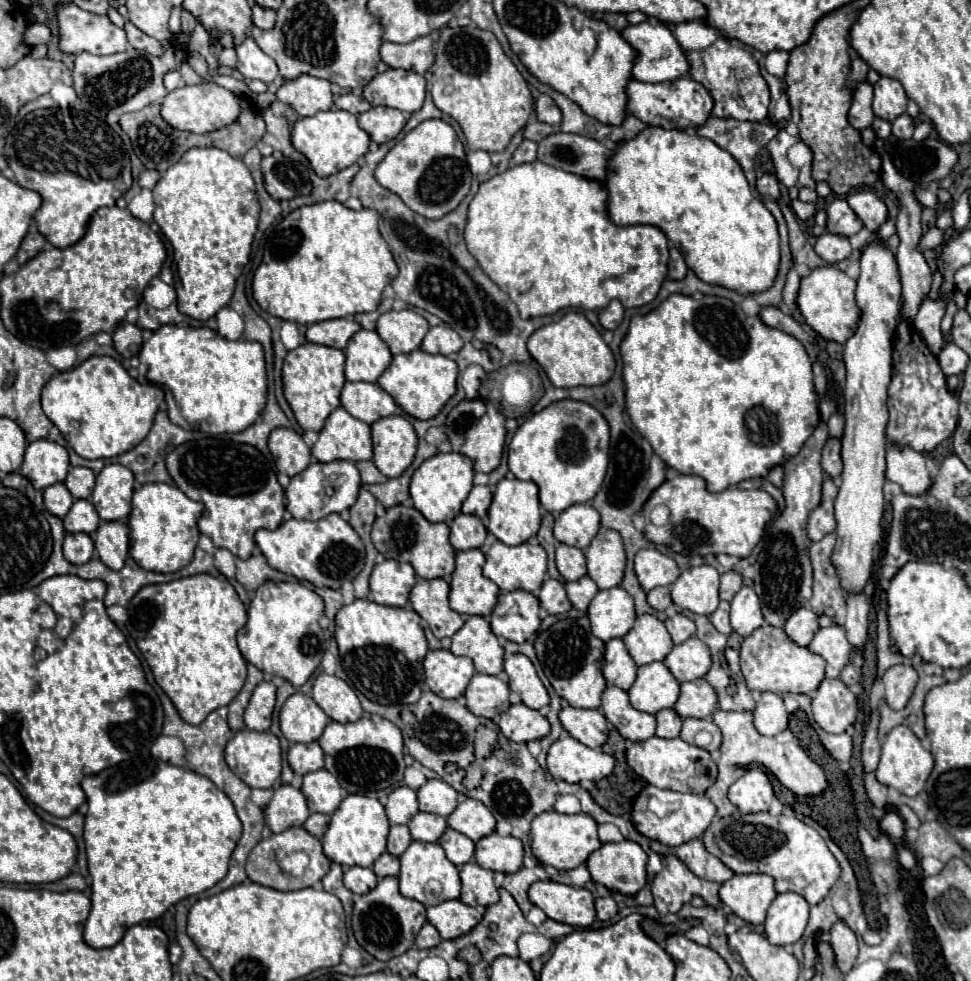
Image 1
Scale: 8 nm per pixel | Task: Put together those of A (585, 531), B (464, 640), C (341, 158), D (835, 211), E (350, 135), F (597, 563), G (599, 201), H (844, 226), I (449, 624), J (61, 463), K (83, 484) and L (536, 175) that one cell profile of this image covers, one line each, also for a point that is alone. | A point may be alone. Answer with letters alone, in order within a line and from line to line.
A
B
C E
D H
F
G L
I
J
K

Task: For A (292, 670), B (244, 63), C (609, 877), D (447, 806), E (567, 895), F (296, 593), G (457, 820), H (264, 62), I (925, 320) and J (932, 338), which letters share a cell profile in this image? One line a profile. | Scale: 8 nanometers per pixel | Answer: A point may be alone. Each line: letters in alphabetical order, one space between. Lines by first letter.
A F
B H
C
D
E
G
I J

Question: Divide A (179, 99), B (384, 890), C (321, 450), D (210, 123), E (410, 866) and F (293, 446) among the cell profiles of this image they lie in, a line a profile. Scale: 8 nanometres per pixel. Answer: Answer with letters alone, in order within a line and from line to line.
A D
B
C
E
F

